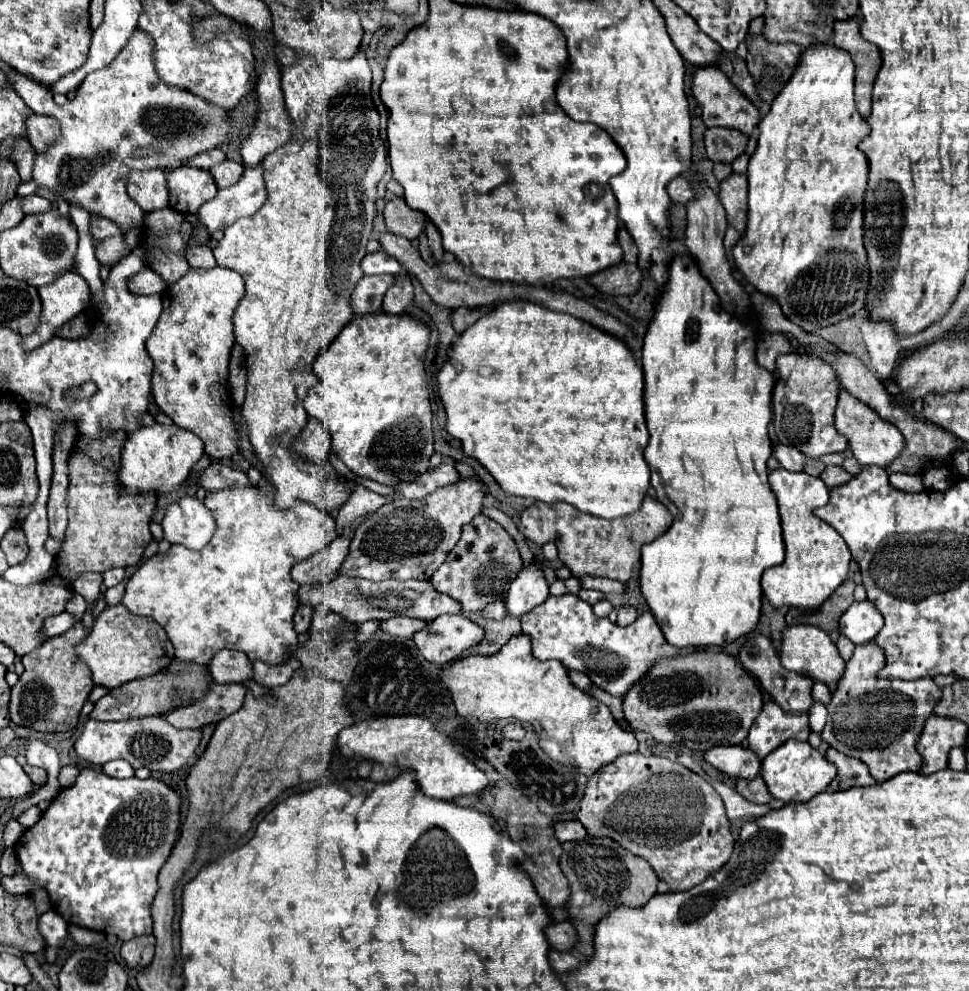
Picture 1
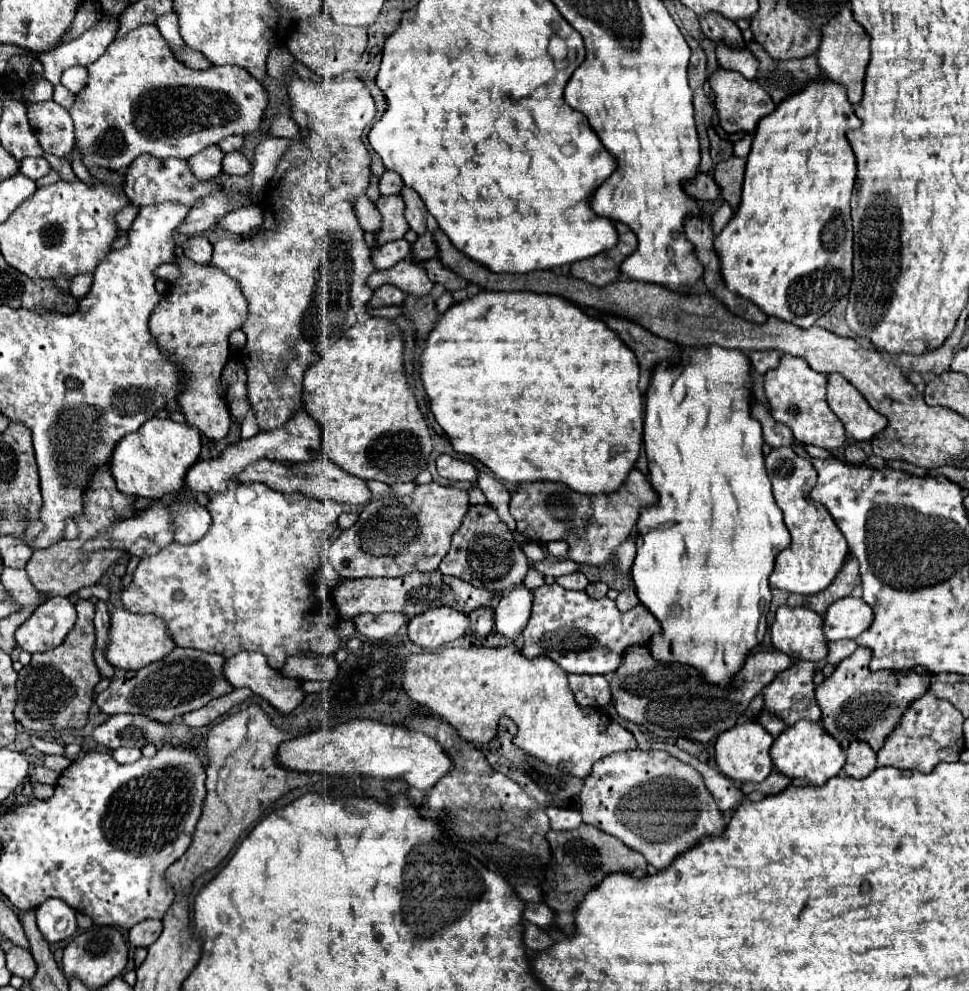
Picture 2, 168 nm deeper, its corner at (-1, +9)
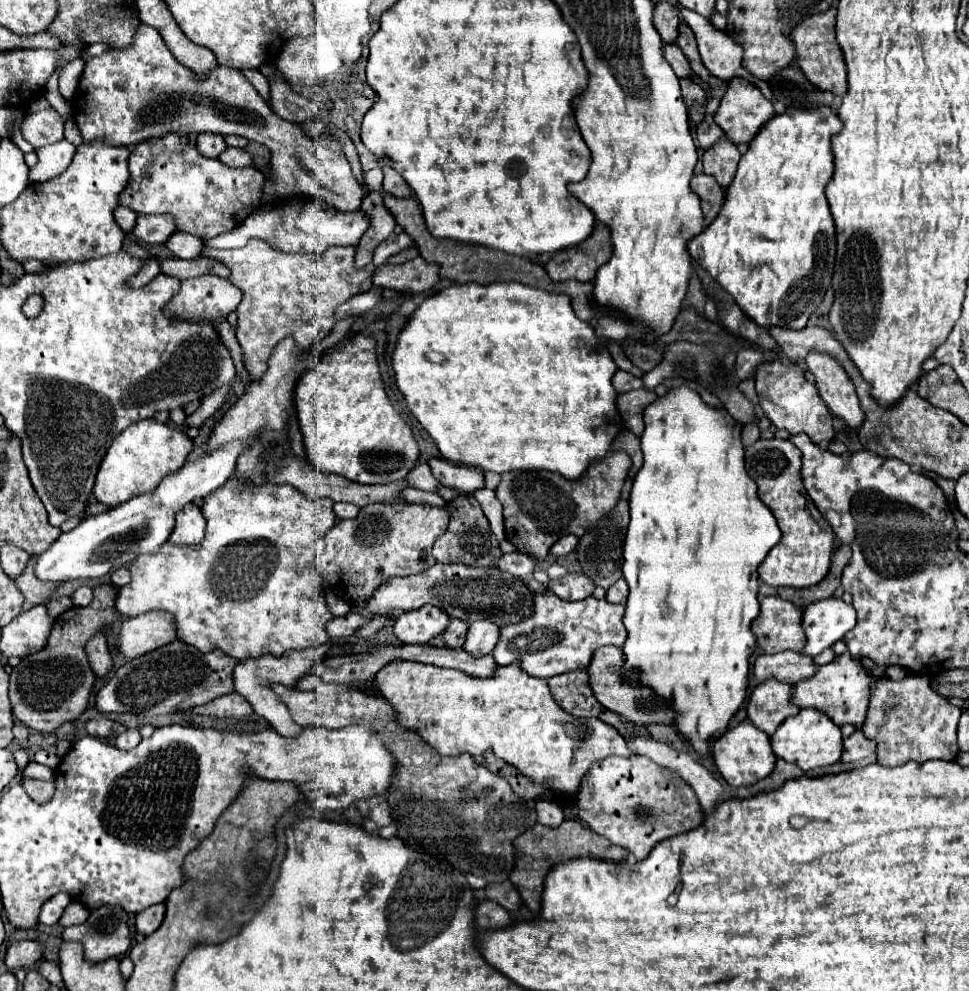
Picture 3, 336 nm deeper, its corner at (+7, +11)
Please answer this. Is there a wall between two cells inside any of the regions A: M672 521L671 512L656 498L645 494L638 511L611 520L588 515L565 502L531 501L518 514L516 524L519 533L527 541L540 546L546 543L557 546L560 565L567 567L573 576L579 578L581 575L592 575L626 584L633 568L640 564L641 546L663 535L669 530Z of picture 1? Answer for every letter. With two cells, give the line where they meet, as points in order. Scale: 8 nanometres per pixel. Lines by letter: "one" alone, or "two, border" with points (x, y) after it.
A: one

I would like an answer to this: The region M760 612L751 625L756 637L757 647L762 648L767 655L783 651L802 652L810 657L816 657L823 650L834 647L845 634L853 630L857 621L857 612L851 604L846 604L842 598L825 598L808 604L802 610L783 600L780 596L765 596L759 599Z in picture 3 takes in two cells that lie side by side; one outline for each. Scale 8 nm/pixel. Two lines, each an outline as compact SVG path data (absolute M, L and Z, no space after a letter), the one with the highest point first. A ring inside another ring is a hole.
M765 596L759 603L760 612L751 625L757 647L767 655L783 651L802 652L806 644L802 610L780 596Z
M825 598L802 609L802 629L806 635L803 654L816 657L823 650L834 647L845 634L853 630L857 612L842 598Z

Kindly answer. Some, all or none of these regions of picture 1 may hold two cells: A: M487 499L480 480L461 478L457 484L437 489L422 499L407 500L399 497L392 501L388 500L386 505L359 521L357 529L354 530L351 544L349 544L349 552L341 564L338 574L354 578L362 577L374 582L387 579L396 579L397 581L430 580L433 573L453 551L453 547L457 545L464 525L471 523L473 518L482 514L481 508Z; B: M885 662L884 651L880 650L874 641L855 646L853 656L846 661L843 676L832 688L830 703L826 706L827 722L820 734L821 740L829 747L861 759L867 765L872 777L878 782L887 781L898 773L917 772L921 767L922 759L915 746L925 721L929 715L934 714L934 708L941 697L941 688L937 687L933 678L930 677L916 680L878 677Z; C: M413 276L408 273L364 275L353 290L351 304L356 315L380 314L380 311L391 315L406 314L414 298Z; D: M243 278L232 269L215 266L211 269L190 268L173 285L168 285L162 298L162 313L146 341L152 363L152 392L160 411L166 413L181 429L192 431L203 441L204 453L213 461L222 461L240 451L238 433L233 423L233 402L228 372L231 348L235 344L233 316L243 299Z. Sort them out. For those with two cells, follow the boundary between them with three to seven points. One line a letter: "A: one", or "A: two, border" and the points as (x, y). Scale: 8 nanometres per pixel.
A: one
B: one
C: two, border (396, 276), (395, 282), (384, 293), (381, 302), (382, 309)
D: one

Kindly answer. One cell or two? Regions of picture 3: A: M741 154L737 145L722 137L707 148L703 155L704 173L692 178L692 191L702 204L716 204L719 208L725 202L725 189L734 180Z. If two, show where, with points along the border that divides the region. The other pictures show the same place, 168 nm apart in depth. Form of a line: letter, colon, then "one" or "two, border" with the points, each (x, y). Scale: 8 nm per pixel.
A: two, border (704, 173), (711, 175), (724, 189)

